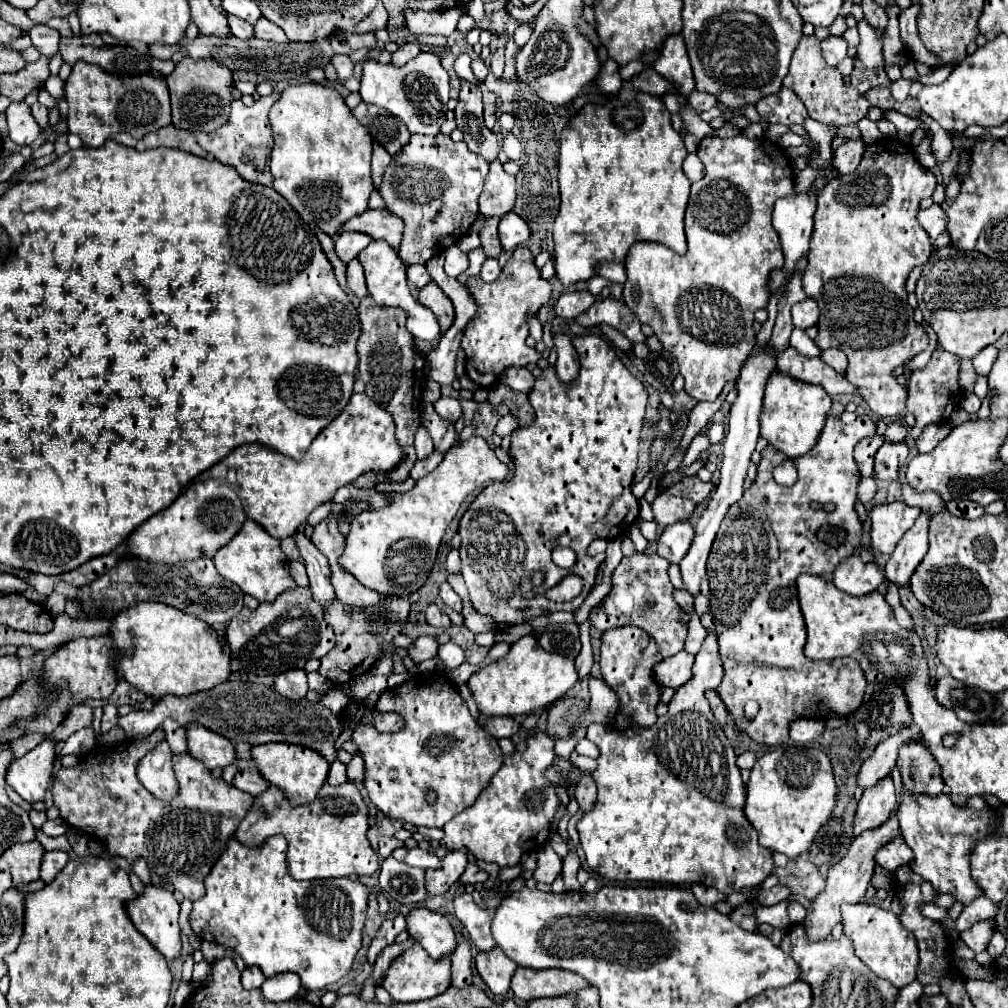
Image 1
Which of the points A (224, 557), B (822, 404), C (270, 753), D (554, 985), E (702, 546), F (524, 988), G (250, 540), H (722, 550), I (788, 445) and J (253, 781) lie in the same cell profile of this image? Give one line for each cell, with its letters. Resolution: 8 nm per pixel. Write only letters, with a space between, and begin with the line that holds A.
A G
B I
C
D F
E
H
J

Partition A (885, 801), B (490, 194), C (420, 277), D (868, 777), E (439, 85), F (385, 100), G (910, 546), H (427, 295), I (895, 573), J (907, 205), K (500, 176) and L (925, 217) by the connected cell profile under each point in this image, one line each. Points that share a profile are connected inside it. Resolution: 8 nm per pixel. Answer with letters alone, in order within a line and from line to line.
A
B K
C
D
E F
G I
H
J
L

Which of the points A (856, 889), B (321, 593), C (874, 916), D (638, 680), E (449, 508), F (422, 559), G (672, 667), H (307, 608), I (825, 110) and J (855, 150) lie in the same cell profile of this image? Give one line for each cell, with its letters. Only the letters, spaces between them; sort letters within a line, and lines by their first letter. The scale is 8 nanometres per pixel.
A
B
C
D
E F
G
H
I
J

